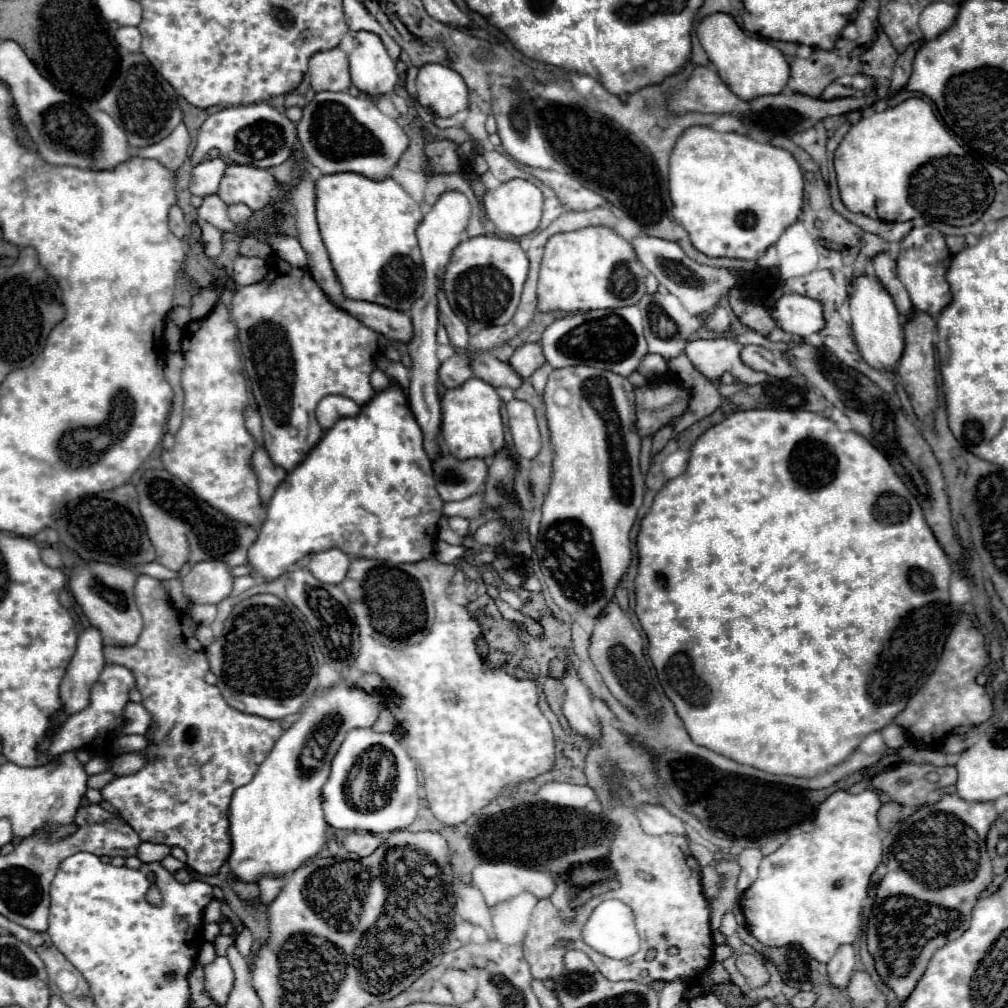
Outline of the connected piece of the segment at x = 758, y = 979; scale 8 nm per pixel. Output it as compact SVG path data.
M742 955L738 959L738 969L740 969L742 975L746 975L750 987L760 987L768 981L766 961L758 955Z

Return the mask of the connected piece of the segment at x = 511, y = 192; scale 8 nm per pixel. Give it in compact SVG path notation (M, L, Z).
M510 179L496 189L486 191L484 195L484 209L486 217L496 225L498 231L512 235L512 237L522 237L538 229L540 217L542 217L542 191L526 181L526 179Z

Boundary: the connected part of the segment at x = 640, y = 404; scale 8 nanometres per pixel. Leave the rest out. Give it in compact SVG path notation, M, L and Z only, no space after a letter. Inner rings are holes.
M668 379L636 389L636 427L640 437L654 435L666 423L666 419L682 415L686 405L686 389L682 385L672 385ZM660 417L664 417L664 421L660 421Z

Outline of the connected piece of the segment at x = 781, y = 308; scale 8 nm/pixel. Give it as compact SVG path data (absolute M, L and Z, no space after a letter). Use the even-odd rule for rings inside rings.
M782 295L770 309L776 325L792 335L808 337L824 327L822 305L802 295Z

